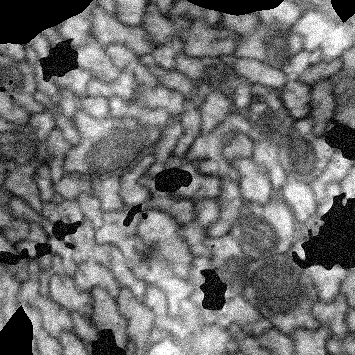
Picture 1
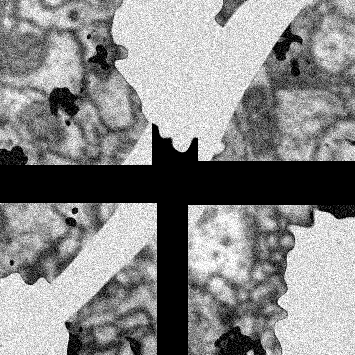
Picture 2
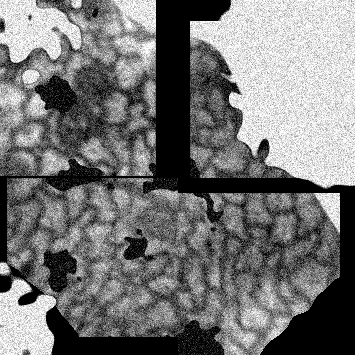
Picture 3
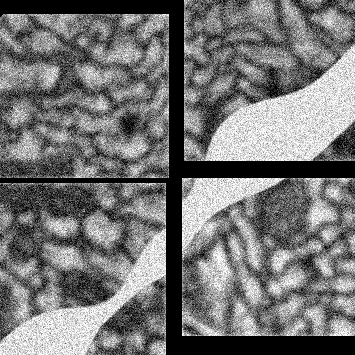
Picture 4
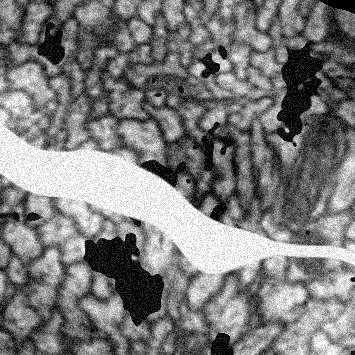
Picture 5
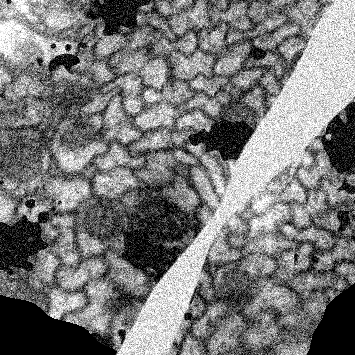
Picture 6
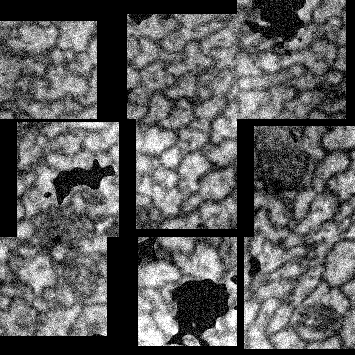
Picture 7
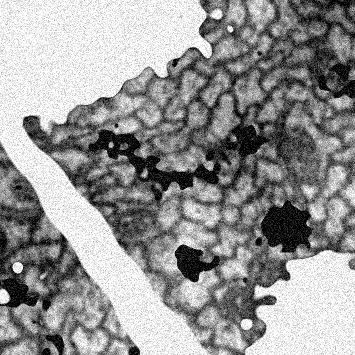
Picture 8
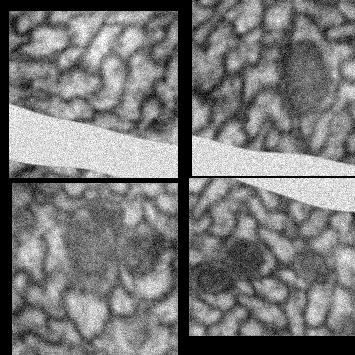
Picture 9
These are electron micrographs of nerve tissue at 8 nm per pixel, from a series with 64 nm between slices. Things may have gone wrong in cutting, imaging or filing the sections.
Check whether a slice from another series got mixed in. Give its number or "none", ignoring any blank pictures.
2

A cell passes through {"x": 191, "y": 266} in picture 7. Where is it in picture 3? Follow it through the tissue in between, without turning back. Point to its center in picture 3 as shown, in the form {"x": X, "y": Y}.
{"x": 114, "y": 105}

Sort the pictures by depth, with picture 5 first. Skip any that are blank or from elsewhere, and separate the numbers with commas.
5, 8, 3, 6, 9, 1, 4, 7

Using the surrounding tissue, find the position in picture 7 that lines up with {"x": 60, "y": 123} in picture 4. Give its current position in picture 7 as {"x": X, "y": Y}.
{"x": 70, "y": 148}

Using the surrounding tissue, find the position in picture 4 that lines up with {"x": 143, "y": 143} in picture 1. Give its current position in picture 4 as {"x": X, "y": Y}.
{"x": 268, "y": 223}

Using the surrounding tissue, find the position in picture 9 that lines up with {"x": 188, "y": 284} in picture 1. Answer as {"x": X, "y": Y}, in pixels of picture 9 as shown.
{"x": 77, "y": 193}

